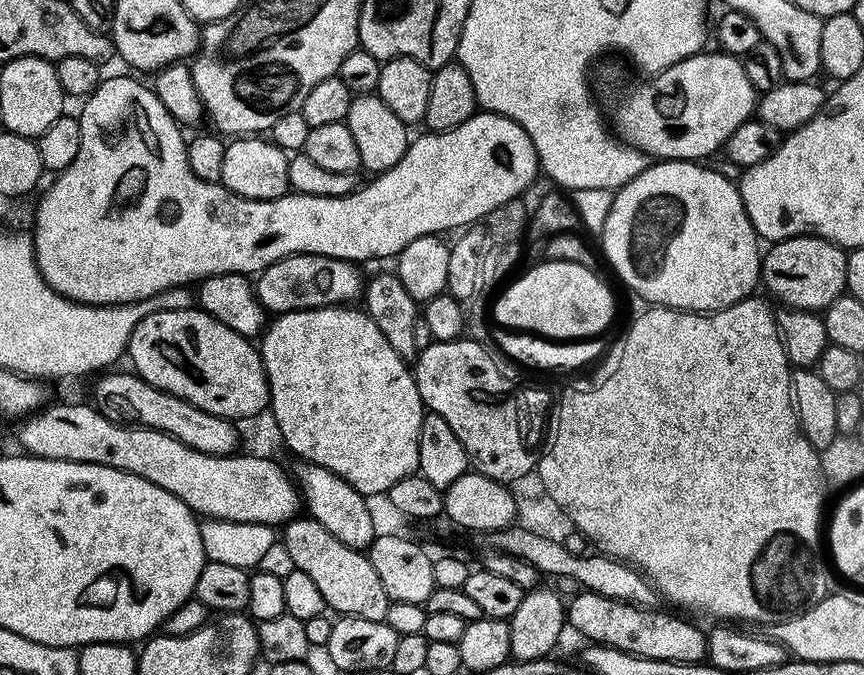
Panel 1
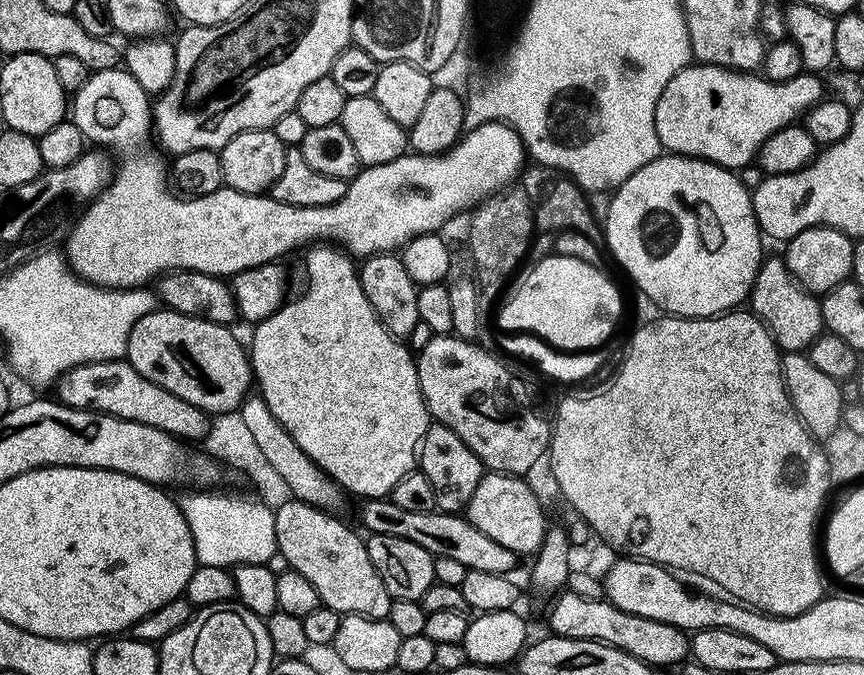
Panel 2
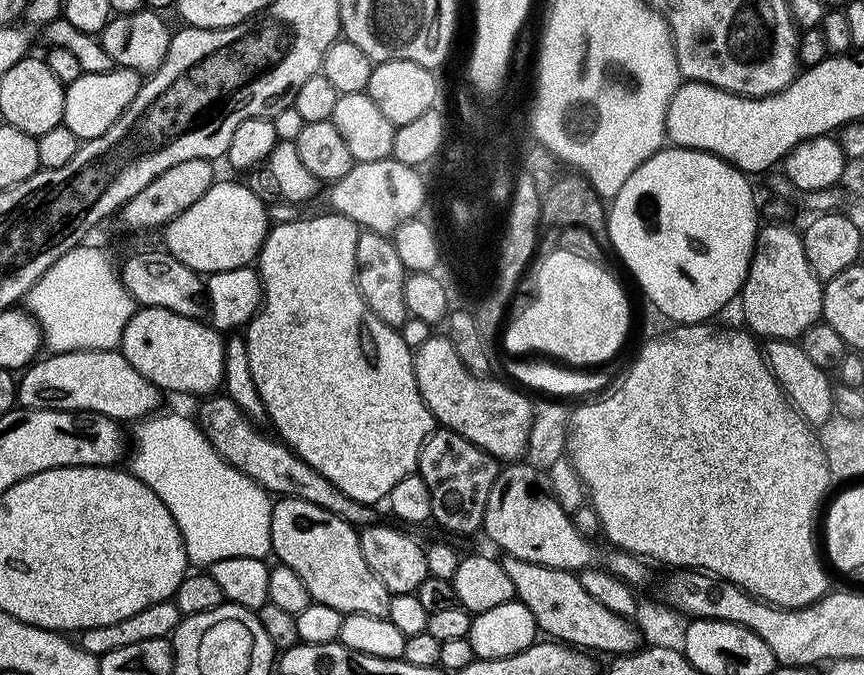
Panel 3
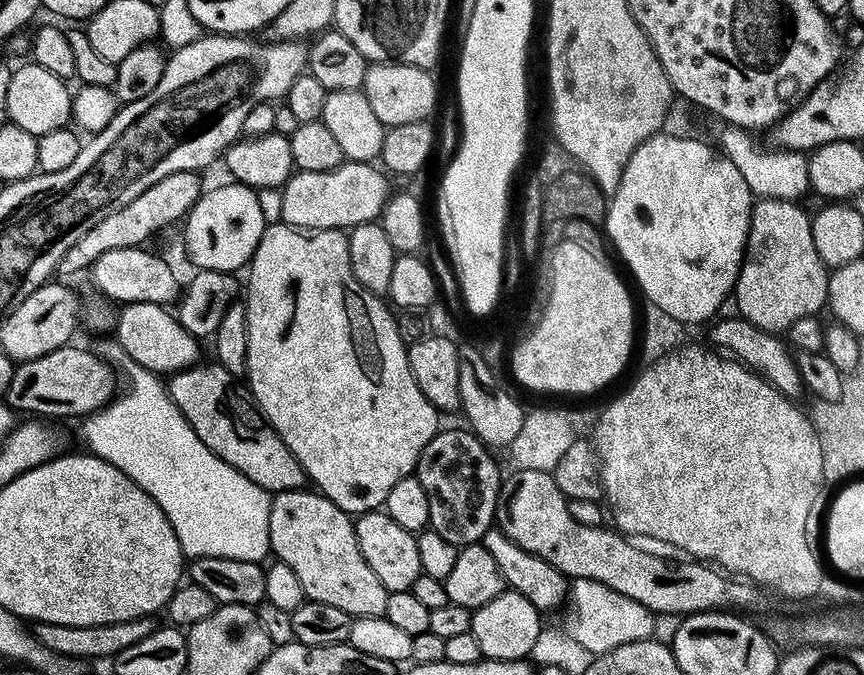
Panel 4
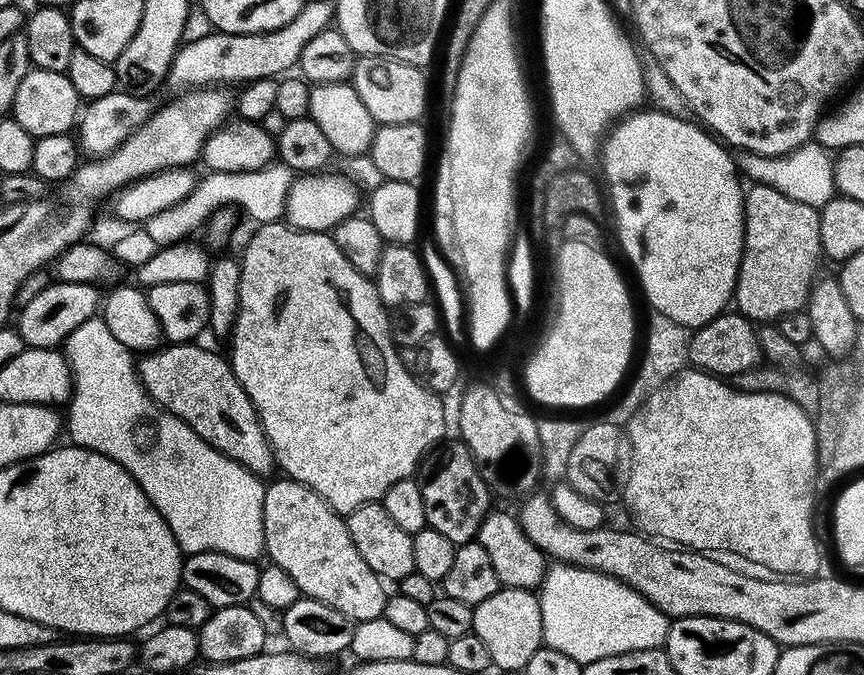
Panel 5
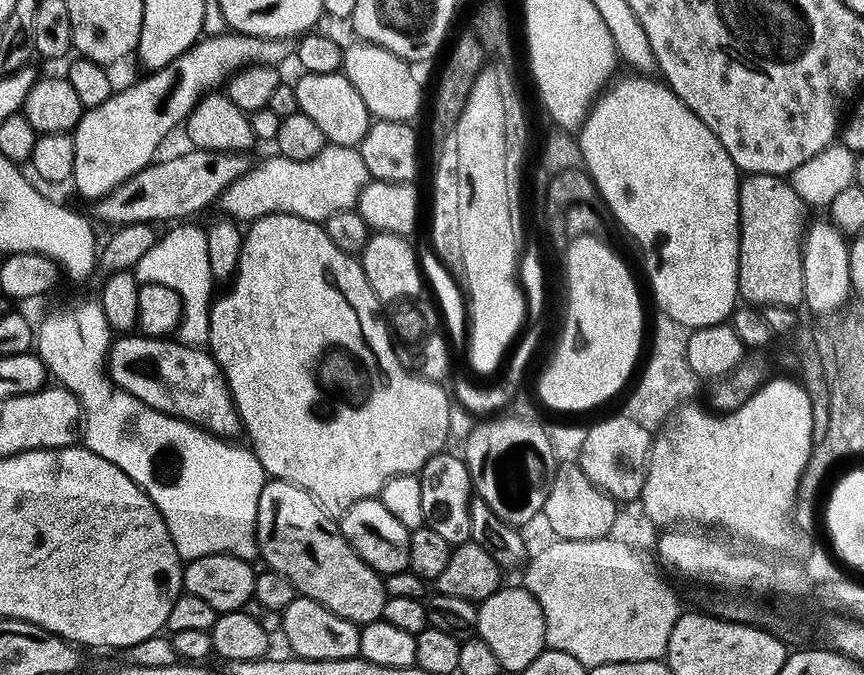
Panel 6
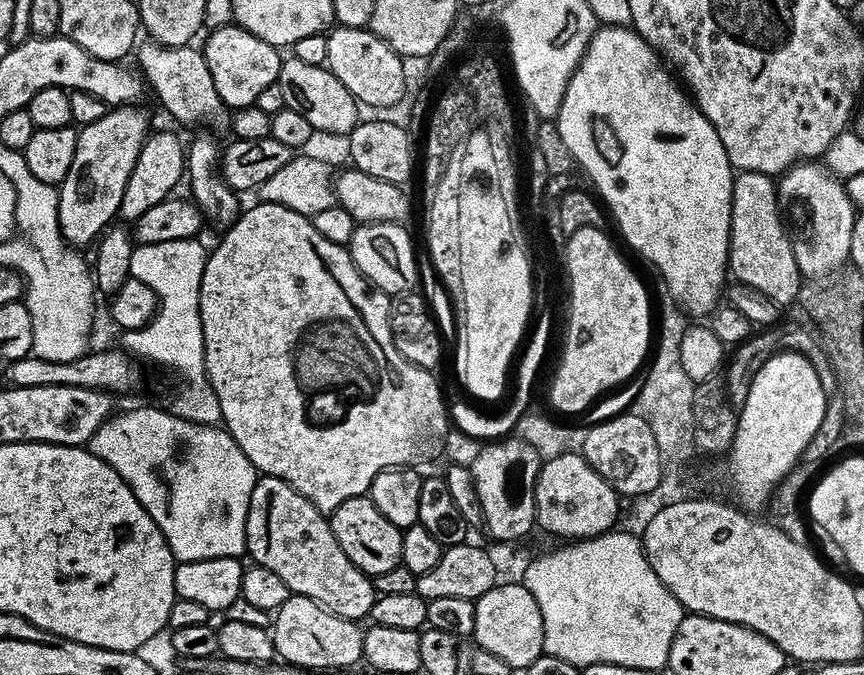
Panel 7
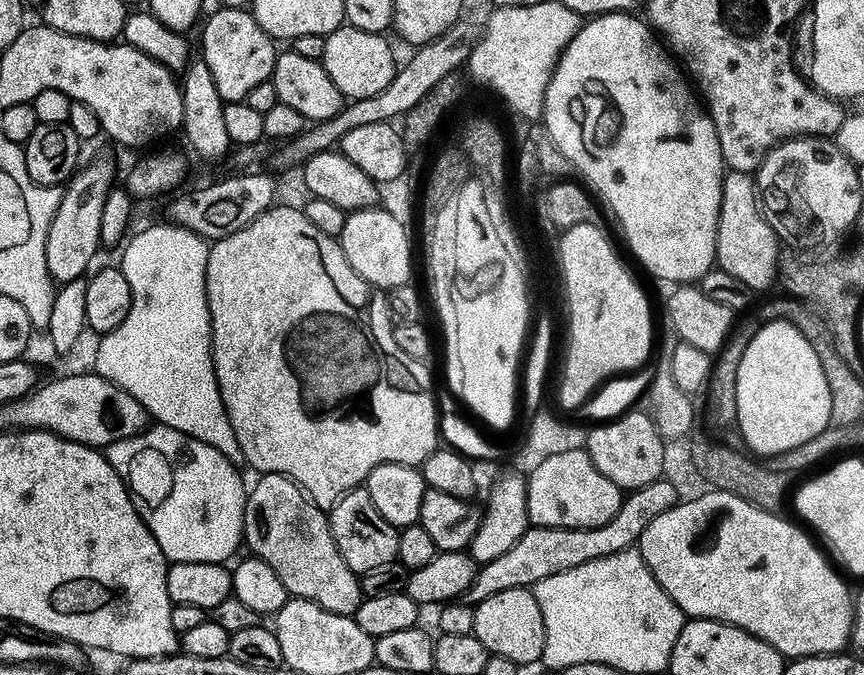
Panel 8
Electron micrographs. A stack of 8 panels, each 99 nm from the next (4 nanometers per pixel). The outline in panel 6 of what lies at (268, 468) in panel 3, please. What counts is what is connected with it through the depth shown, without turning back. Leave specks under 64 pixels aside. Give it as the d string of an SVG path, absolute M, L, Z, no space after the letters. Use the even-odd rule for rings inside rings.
M120 334L108 345L106 367L113 384L138 398L138 402L205 428L213 436L236 438L241 435L240 415L232 400L232 391L224 381L218 362L203 347L172 338Z

